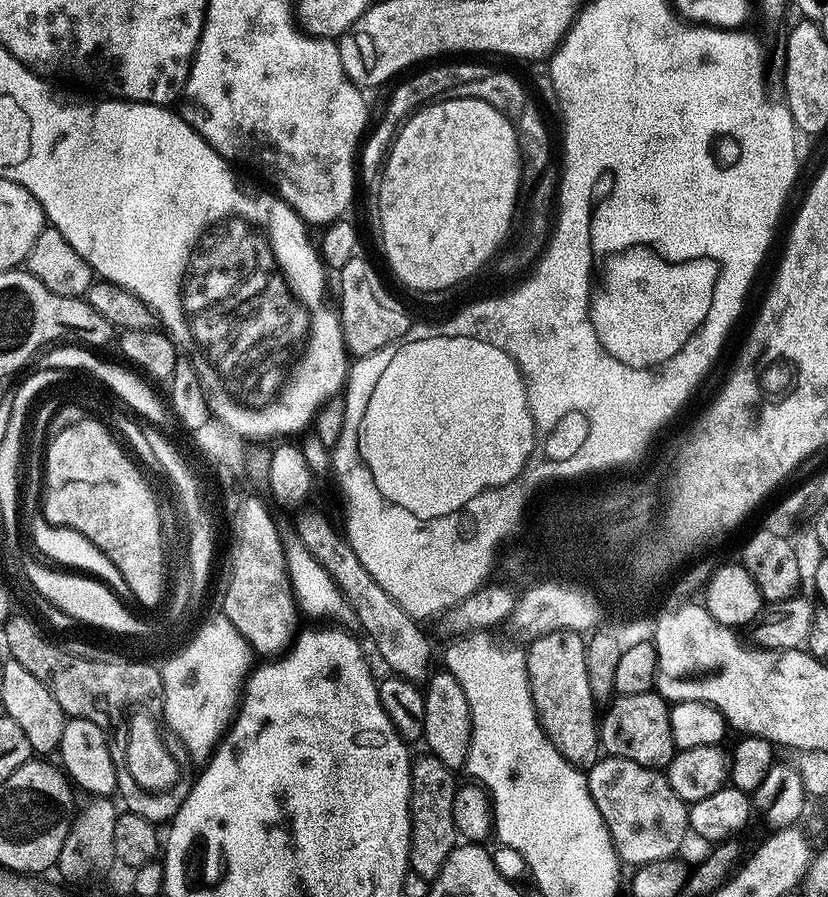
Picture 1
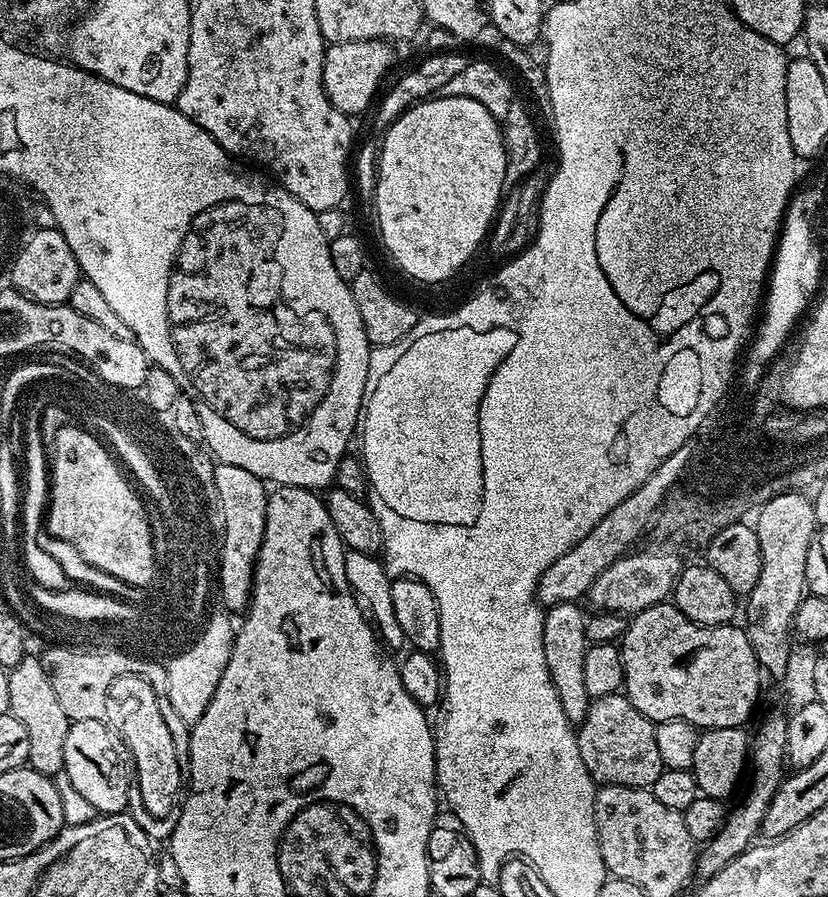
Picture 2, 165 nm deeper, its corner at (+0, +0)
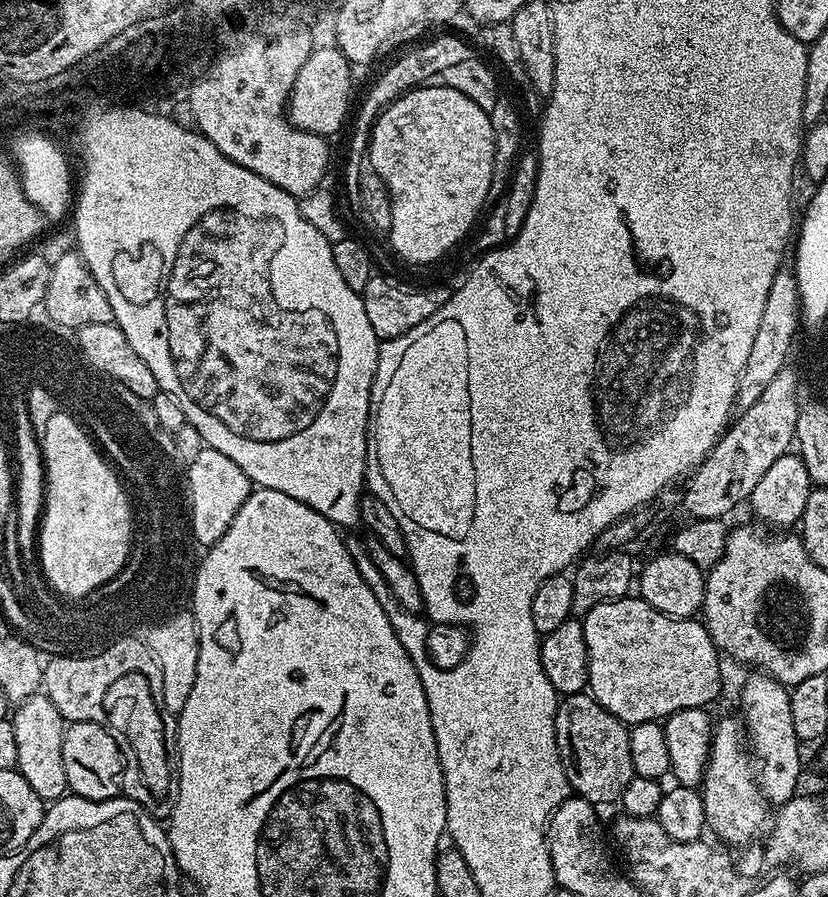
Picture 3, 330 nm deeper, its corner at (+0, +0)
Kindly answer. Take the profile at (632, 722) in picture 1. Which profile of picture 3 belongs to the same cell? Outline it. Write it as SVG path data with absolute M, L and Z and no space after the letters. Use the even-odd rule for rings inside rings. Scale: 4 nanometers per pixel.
M587 691L565 696L556 706L556 741L566 770L569 789L579 799L603 806L619 801L633 778L630 728L610 714ZM577 792L577 793L576 793Z

